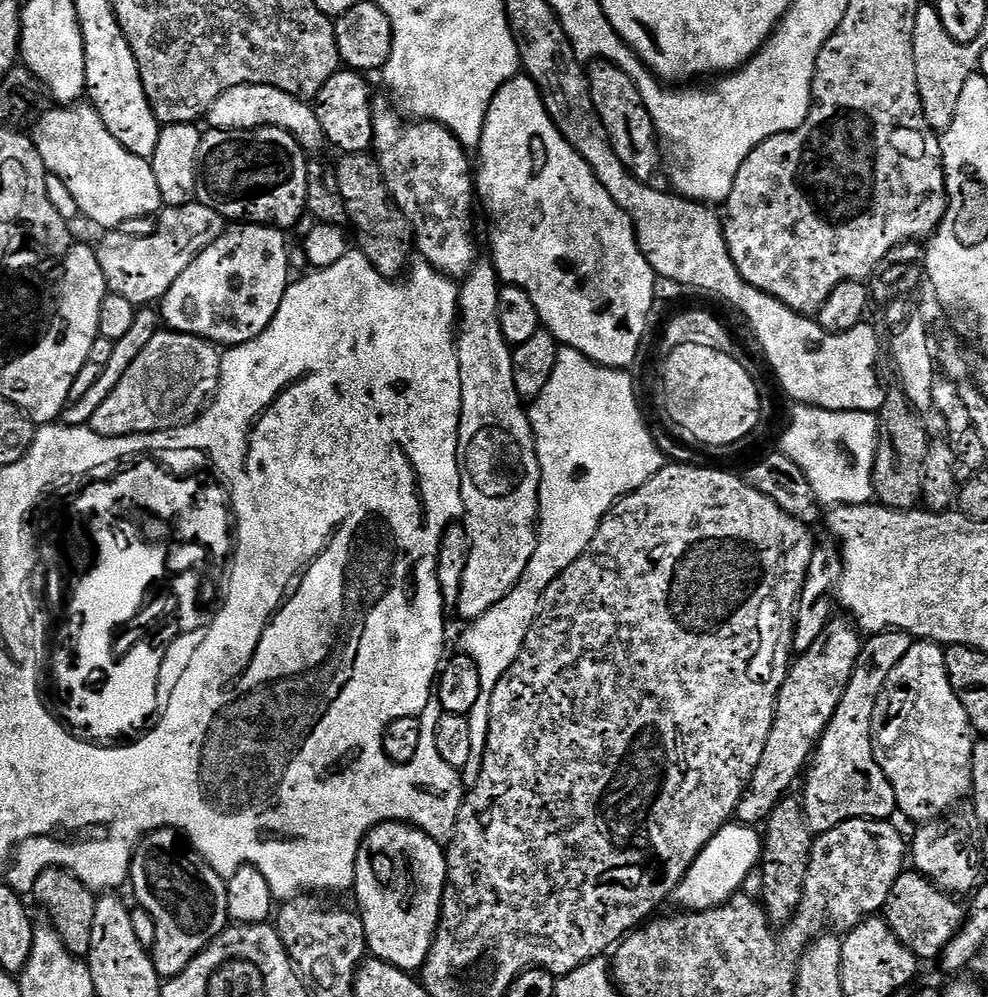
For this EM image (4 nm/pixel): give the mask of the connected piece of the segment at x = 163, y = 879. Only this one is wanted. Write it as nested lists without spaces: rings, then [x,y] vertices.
[[[159,828],[157,832],[149,832],[140,840],[135,854],[132,855],[132,870],[130,873],[130,889],[136,895],[135,903],[148,911],[154,918],[156,937],[151,948],[154,970],[158,970],[161,981],[173,980],[198,954],[208,949],[208,944],[218,938],[224,929],[229,927],[226,894],[228,886],[225,877],[218,875],[188,843],[187,839],[174,828]]]

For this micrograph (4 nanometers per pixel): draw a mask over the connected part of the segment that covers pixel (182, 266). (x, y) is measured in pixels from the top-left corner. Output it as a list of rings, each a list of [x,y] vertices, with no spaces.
[[[193,202],[181,208],[165,207],[155,221],[156,232],[145,236],[131,236],[128,230],[108,230],[96,248],[96,257],[106,274],[108,291],[128,298],[136,306],[152,306],[163,300],[164,295],[178,282],[178,274],[190,266],[190,262],[209,239],[212,223],[217,223],[216,213],[205,204]]]

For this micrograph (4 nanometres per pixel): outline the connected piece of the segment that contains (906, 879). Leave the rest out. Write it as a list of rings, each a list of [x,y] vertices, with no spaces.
[[[915,870],[901,872],[882,909],[883,919],[888,921],[890,930],[894,930],[898,942],[902,942],[902,946],[913,952],[920,962],[935,961],[939,957],[944,947],[960,933],[965,915],[965,905],[957,897],[942,891],[939,886]]]

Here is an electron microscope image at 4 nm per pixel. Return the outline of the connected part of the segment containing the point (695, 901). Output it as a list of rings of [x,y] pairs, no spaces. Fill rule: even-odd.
[[[729,822],[716,832],[691,864],[690,870],[673,892],[673,901],[676,900],[685,911],[704,911],[720,907],[737,895],[746,876],[757,869],[762,859],[761,833],[751,825]]]

